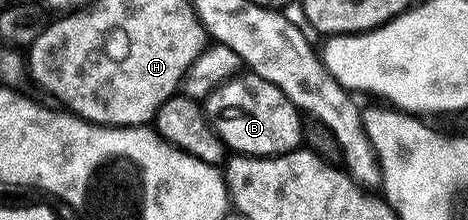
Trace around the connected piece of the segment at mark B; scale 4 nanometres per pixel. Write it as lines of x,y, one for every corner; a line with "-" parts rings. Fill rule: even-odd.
251,72
226,80
203,99
204,114
229,151
249,156
286,154
302,142
302,114
274,84

